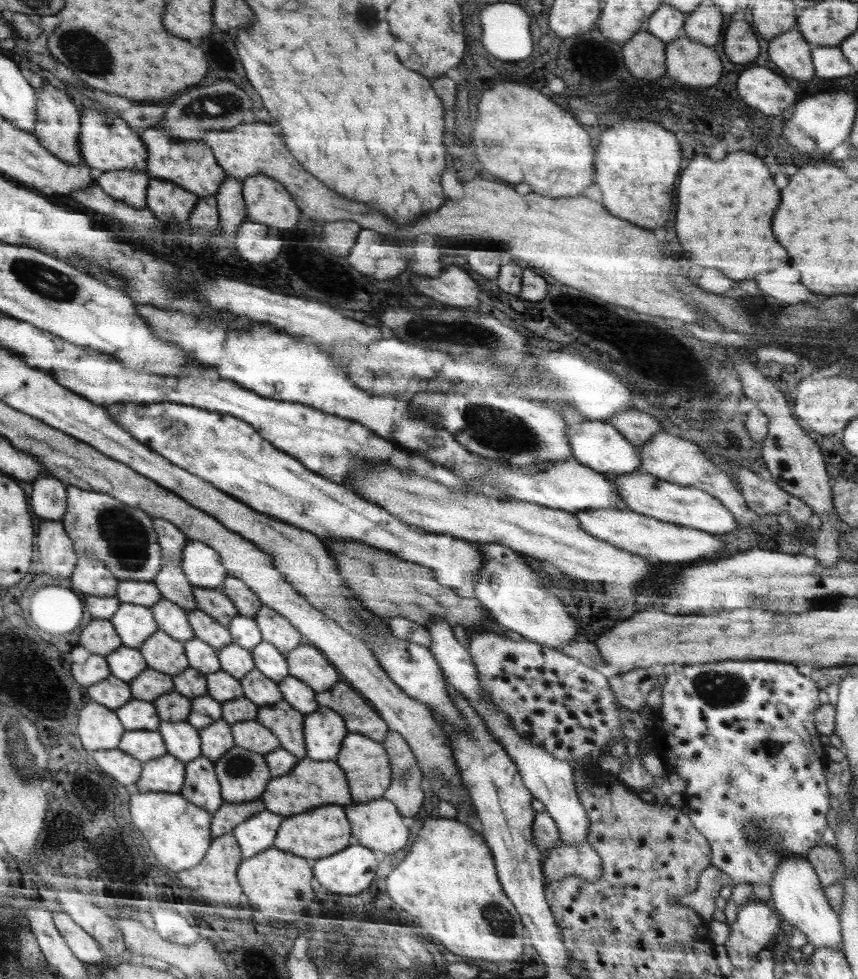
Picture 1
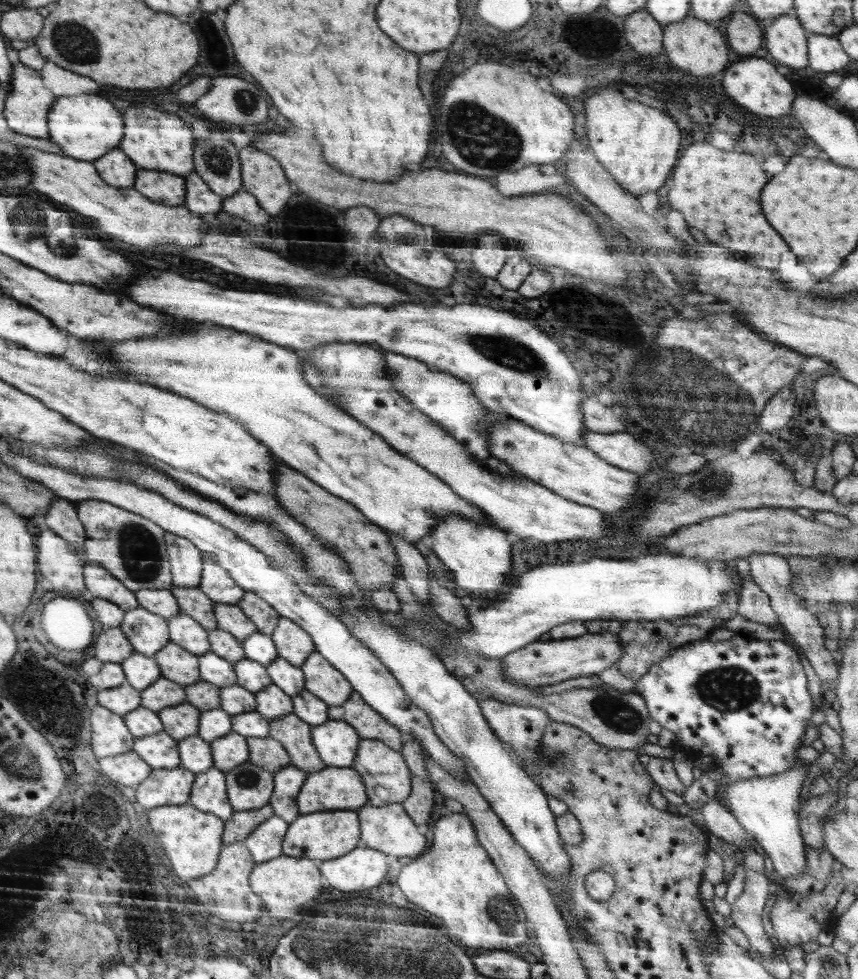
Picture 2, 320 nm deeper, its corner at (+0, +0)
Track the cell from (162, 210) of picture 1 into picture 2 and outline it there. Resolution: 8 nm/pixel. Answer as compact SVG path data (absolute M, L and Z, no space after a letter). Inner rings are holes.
M140 169L133 187L146 198L168 206L180 206L186 202L186 179L172 172Z

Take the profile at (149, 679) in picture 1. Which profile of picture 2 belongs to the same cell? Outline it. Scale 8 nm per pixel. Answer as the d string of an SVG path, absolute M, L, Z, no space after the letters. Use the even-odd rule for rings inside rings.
M162 676L141 692L141 706L157 713L163 708L184 702L184 686Z

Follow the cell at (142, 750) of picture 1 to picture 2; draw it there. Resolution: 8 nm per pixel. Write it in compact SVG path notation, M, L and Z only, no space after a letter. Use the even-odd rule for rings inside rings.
M167 732L137 738L133 751L153 769L176 769L181 766L178 752L179 741Z

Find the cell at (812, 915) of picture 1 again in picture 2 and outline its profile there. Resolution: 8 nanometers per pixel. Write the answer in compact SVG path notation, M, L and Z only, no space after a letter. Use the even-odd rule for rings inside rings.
M808 761L805 765L794 765L791 769L785 770L784 773L775 774L772 777L742 779L730 783L723 790L725 806L736 817L738 824L741 824L743 829L751 834L754 840L756 840L756 843L772 859L773 875L777 875L785 881L789 880L790 877L797 879L803 873L806 866L806 844L802 839L797 812L800 810L801 805L800 790L802 790L802 782L809 775L810 763Z

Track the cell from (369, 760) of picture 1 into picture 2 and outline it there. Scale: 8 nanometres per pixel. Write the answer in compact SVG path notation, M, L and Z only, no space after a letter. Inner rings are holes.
M362 738L351 767L359 772L364 781L368 804L382 807L390 803L401 803L408 798L411 791L411 774L407 762L399 751L392 750L382 741Z

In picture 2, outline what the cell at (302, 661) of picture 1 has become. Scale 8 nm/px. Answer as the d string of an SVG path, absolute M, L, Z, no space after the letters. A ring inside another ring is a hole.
M316 652L300 666L305 675L305 690L329 706L345 705L352 696L352 683L337 667Z

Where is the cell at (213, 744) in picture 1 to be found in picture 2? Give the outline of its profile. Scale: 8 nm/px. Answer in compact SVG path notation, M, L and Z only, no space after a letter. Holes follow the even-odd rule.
M232 731L230 734L210 742L213 766L228 772L249 760L247 737Z

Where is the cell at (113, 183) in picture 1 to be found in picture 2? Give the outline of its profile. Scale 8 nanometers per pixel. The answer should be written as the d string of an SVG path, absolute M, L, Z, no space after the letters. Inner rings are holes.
M120 149L112 150L105 157L93 162L102 179L112 186L134 186L140 170L133 160Z

